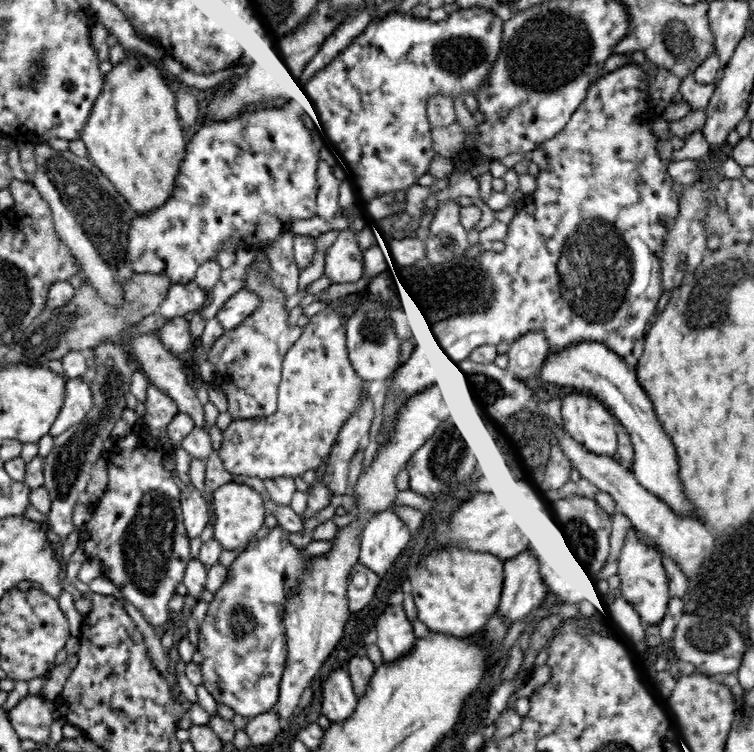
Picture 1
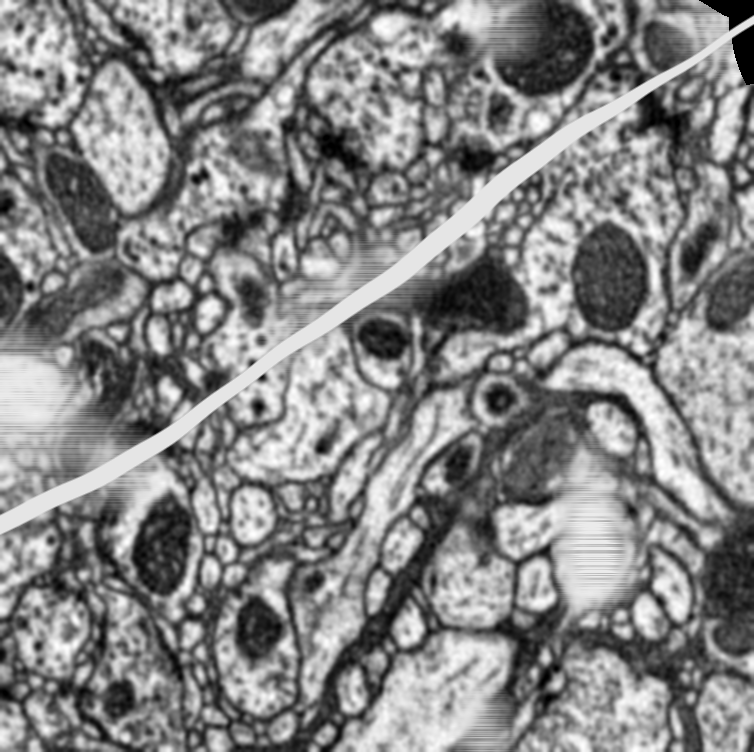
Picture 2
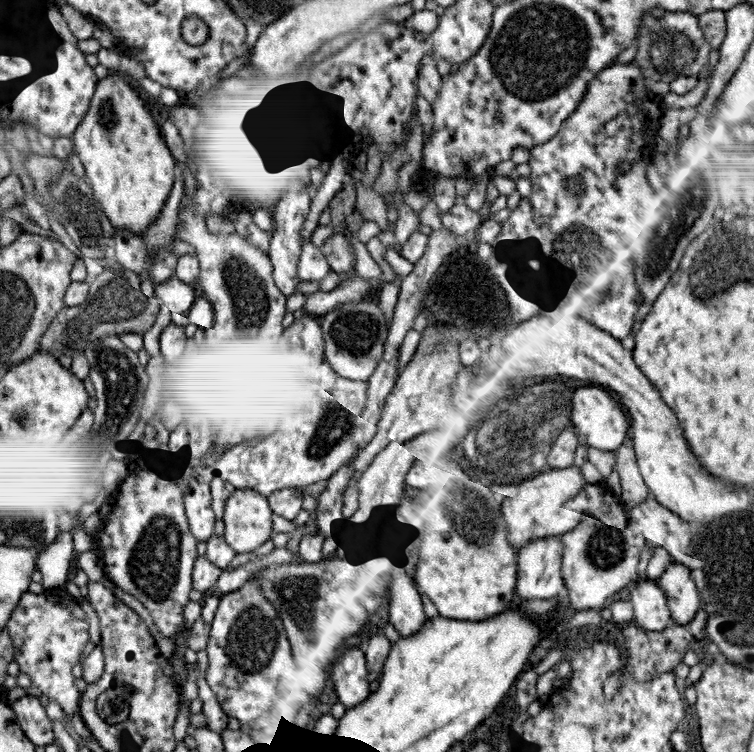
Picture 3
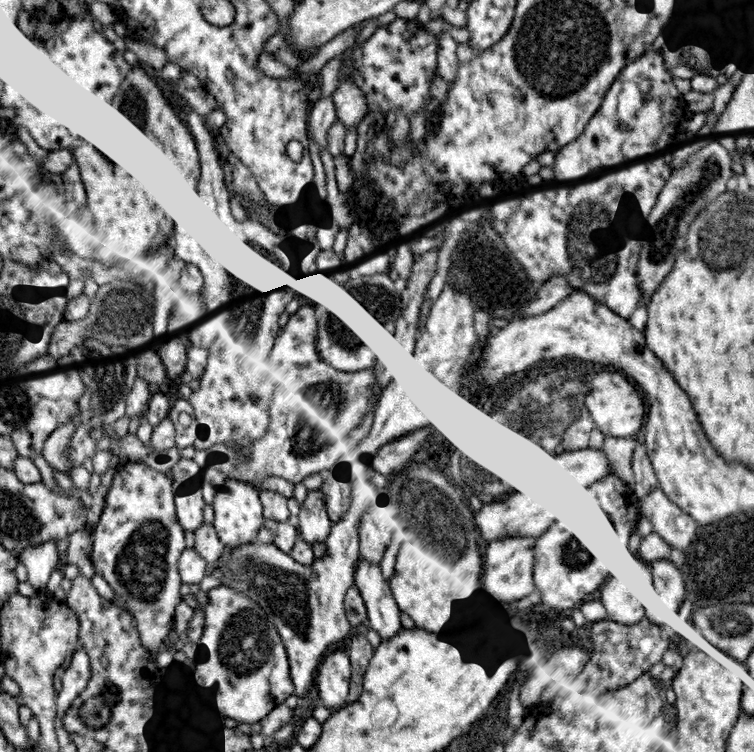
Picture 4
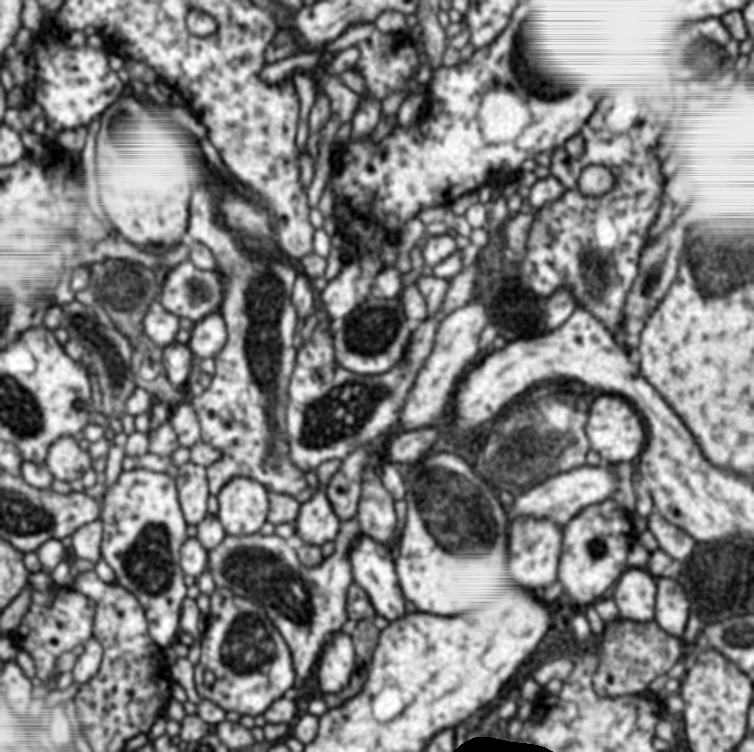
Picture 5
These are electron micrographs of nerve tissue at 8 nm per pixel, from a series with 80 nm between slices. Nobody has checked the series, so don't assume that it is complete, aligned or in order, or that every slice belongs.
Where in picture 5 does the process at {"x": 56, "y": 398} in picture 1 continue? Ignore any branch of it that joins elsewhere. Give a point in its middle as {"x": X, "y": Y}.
{"x": 35, "y": 394}

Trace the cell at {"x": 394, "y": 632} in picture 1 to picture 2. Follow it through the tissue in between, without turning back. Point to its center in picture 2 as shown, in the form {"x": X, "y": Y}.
{"x": 407, "y": 629}

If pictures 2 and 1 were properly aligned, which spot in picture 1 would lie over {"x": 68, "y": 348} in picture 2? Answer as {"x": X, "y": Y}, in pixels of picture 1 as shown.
{"x": 77, "y": 354}

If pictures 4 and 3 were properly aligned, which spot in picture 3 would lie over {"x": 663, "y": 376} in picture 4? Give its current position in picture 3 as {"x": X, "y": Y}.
{"x": 651, "y": 392}

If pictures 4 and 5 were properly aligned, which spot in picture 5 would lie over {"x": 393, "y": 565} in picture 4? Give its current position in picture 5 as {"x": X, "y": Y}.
{"x": 402, "y": 552}

